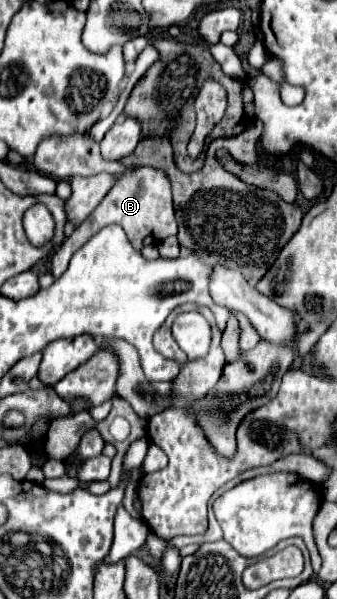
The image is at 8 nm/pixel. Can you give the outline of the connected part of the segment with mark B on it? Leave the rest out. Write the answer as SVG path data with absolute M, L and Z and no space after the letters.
M129 169L121 181L117 181L105 199L95 207L95 211L61 243L59 251L51 257L49 271L57 279L65 273L71 255L81 249L95 233L99 233L105 225L119 225L125 233L129 243L139 251L145 245L155 245L157 241L177 235L177 223L173 217L173 201L171 201L171 185L165 173L157 173L157 169Z

